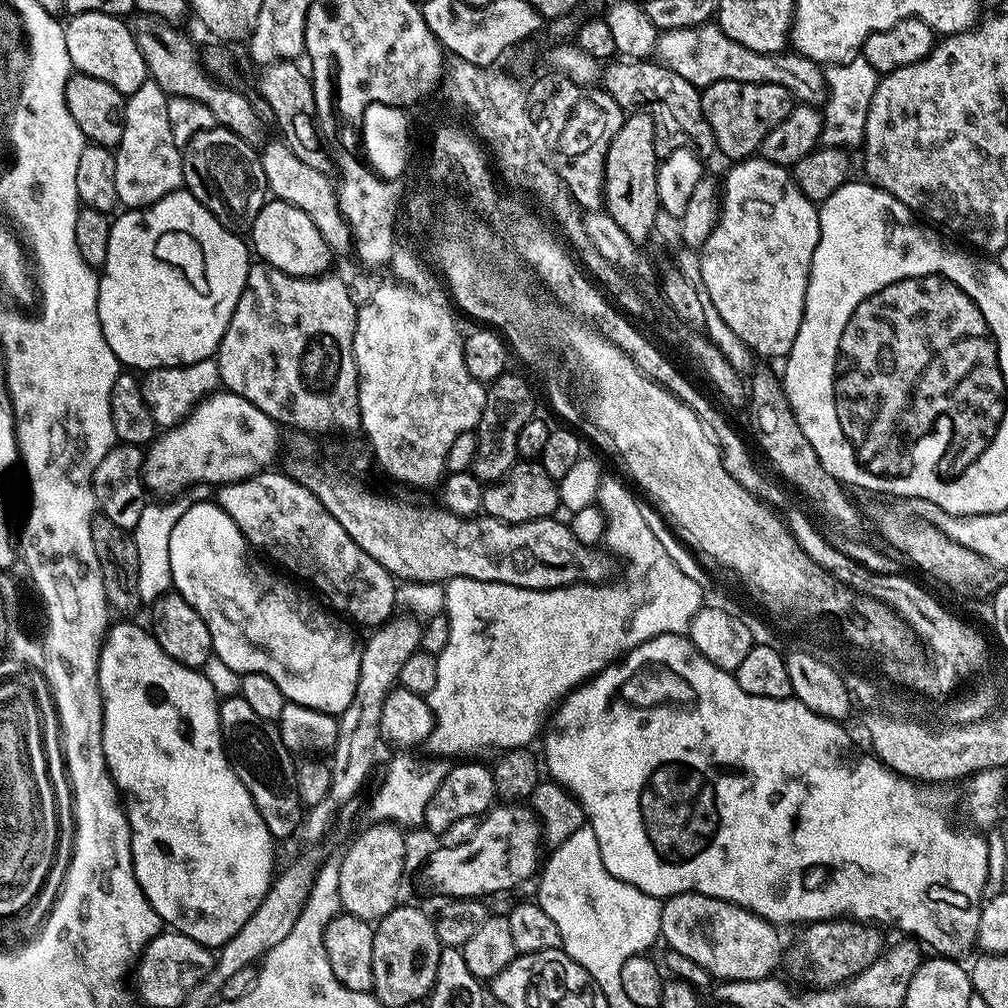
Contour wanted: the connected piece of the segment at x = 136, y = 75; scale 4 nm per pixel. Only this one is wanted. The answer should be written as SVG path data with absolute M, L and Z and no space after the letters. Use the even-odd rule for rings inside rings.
M78 12L69 20L72 21L63 25L64 37L70 62L76 72L110 82L110 86L114 86L114 90L118 90L124 97L134 94L138 86L150 79L142 50L138 50L138 42L131 27L121 17L101 12Z

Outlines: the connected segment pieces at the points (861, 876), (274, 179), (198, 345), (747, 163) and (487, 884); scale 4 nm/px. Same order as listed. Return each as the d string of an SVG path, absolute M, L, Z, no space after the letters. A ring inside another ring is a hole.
M659 636L658 638L650 638L646 642L642 642L634 650L630 650L625 656L621 656L615 664L608 665L598 675L592 677L591 680L581 684L579 688L572 689L567 697L560 701L551 720L556 729L548 737L546 737L547 735L543 737L543 740L545 740L544 756L542 752L542 764L547 769L547 775L555 780L556 783L562 785L584 807L584 814L587 823L592 829L592 836L598 838L598 842L600 843L600 861L608 868L608 874L622 878L622 882L630 882L634 886L638 886L641 894L647 894L649 892L652 896L660 896L659 898L676 896L679 892L706 894L710 898L722 898L726 902L742 906L746 910L758 914L773 926L781 926L780 924L800 924L799 926L807 926L815 924L817 921L852 917L857 921L871 922L884 930L897 928L900 934L903 934L905 937L915 938L924 946L929 944L933 948L931 951L935 955L947 956L949 958L964 958L964 955L971 948L975 949L977 947L978 941L976 935L978 934L980 910L986 900L984 897L984 887L988 878L987 839L979 831L973 830L971 827L968 827L969 829L955 828L948 821L947 814L940 809L939 798L928 789L931 787L921 786L917 781L911 780L907 776L900 776L899 773L886 767L876 755L869 754L867 751L865 751L866 753L859 752L854 745L848 745L848 732L843 728L845 727L843 723L836 723L828 720L826 717L816 716L814 711L807 709L800 700L795 698L786 700L770 698L767 700L766 698L758 698L754 694L746 694L742 690L742 686L736 684L735 675L723 672L720 668L715 668L710 660L697 652L696 647L687 639L681 638L680 636Z
M279 139L270 140L263 145L262 151L259 153L262 170L265 171L267 191L275 199L290 202L290 206L298 206L298 210L302 210L302 214L308 215L310 222L314 222L314 226L318 226L322 238L326 238L333 253L340 254L347 248L349 251L353 247L354 241L352 232L348 229L348 223L344 221L344 215L340 213L337 185L332 180L331 184L327 174L319 172L312 162L291 152L287 144Z
M187 190L168 193L144 208L129 208L121 212L117 220L111 221L110 246L106 246L106 262L98 276L98 318L102 326L102 334L106 342L110 342L110 350L114 350L114 354L120 359L125 369L139 370L141 373L151 372L153 368L177 368L213 359L226 334L226 326L230 326L234 306L238 306L238 298L242 298L242 290L246 286L250 267L250 259L248 260L250 248L245 237L220 223L219 218L215 217L202 202L194 198L194 194Z
M749 158L733 163L729 168L732 169L729 170L728 177L722 180L722 199L719 201L720 216L713 232L706 238L703 247L699 249L702 262L701 280L723 321L734 330L734 334L741 339L753 354L760 358L761 356L780 356L779 358L784 358L787 357L788 352L794 346L794 338L798 338L798 326L802 326L802 314L806 306L806 286L810 278L810 266L814 258L814 250L818 246L820 209L815 203L812 203L810 198L803 194L796 184L793 173L783 164L775 164L769 160L759 158Z
M528 806L500 807L504 808L493 807L477 823L470 842L453 848L436 846L429 854L424 864L424 880L434 891L441 892L441 897L489 898L495 892L508 892L537 875L542 829L536 813Z

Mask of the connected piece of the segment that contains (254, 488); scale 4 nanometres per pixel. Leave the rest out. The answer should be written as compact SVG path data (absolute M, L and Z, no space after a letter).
M272 474L249 476L238 482L219 485L214 492L214 502L219 508L224 508L230 518L234 518L238 530L242 530L253 549L261 548L269 561L277 560L278 563L285 564L293 572L293 577L301 576L302 579L309 580L321 592L319 595L341 617L347 618L353 625L365 624L368 630L387 624L393 619L395 612L392 611L398 608L398 584L394 577L381 564L374 562L374 558L370 558L370 554L366 554L366 550L362 550L362 546L358 546L358 542L354 542L354 538L346 534L346 530L342 530L334 514L330 514L330 510L326 510L326 506L322 506L322 502L318 502L318 498L314 498L314 494L306 490L306 486L302 486L297 480L291 480L287 474L268 475Z

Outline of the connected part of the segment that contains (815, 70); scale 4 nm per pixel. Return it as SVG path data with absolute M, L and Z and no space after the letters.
M709 22L690 26L686 30L660 32L656 37L654 56L674 74L682 74L690 82L703 90L714 82L733 80L734 82L754 82L782 86L793 101L801 105L820 106L828 99L828 83L824 81L824 68L795 50L782 52L755 52L742 42L734 42L721 30L719 24Z

